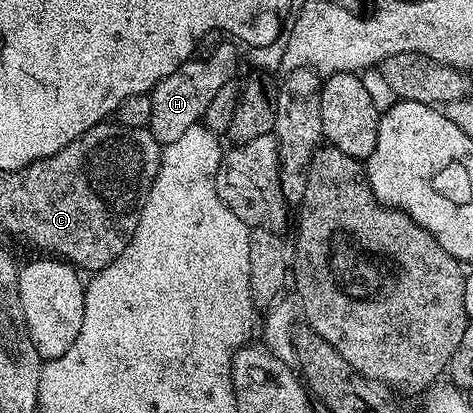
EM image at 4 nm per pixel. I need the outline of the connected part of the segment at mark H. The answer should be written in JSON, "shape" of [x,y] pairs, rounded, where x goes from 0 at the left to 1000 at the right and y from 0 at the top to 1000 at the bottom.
{"shape":[[[474,104],[442,133],[442,143],[406,143],[393,148],[366,182],[340,191],[319,218],[321,283],[315,300],[319,322],[338,351],[349,354],[383,337],[400,308],[423,300],[433,278],[433,259],[450,242],[450,230],[459,230],[459,218],[476,211],[499,184],[505,167],[505,119],[497,104]]]}

